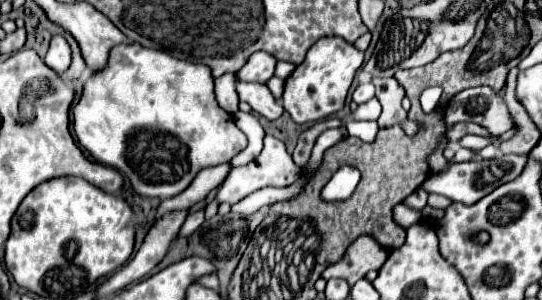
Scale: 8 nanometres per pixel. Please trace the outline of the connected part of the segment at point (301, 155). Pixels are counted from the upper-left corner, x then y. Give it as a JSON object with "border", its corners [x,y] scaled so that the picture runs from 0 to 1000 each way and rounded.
{"border":[[[614,390],[614,397],[589,403],[589,410],[581,410],[577,423],[570,423],[566,437],[559,437],[559,443],[552,450],[548,490],[544,490],[544,503],[541,503],[541,537],[544,537],[552,557],[559,557],[559,550],[566,543],[570,517],[574,517],[574,497],[577,497],[577,483],[581,483],[585,457],[589,457],[596,437],[603,437],[603,430],[618,430],[618,423],[629,423],[629,417],[633,417],[629,397]]]}

